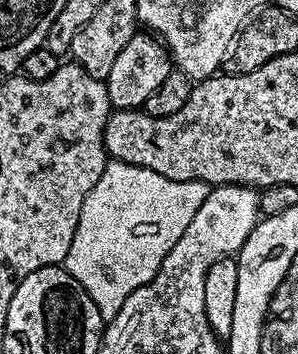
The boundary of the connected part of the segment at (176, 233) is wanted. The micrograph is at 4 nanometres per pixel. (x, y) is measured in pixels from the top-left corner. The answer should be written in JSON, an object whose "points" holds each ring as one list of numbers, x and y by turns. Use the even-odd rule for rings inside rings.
{"points":[[108,161,105,172,101,180,85,196,85,204,81,208,81,220,77,224,77,232,73,236,73,244,69,244,67,261,65,268,85,288,89,300,97,304,97,312,101,312,104,320,110,320,121,312,121,304,137,292,161,268,161,260,169,256,169,248,181,240,181,235,185,233,185,228,189,228,197,208,205,204,205,196,209,196,212,187,205,182,189,180,188,182,178,182,169,180,157,172,153,172,144,166,130,166,124,162]]}

